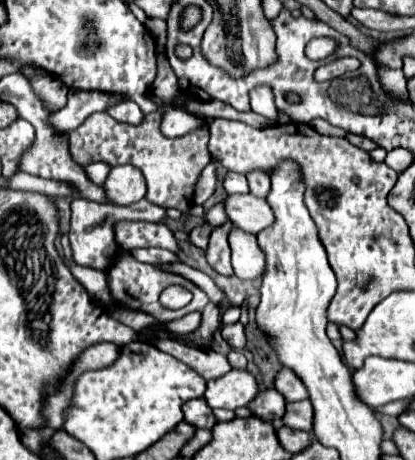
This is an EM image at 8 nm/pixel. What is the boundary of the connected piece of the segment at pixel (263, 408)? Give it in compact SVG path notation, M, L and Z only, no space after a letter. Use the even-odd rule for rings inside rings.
M263 390L247 404L251 414L261 418L261 420L281 418L283 416L283 406L285 406L285 398L277 390Z

